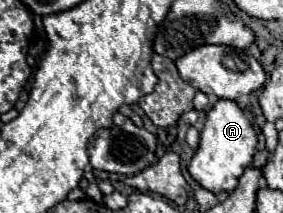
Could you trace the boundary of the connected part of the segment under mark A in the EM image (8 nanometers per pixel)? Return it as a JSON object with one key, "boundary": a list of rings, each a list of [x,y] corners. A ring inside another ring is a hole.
{"boundary":[[[217,99],[217,103],[207,111],[199,147],[189,163],[189,173],[197,183],[201,183],[205,189],[213,193],[233,191],[243,171],[251,165],[255,149],[257,149],[257,131],[249,111],[239,107],[237,101]]]}

